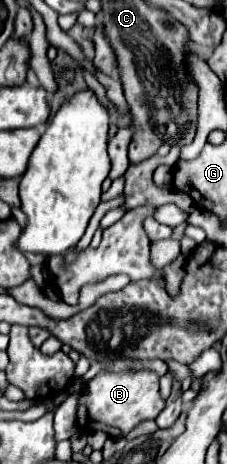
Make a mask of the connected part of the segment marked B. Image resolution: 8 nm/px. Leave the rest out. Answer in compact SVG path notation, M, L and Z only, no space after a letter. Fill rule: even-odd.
M127 370L127 372L99 372L87 382L77 402L77 424L105 424L105 432L113 438L125 438L137 424L155 420L165 406L159 392L159 376L153 370Z

